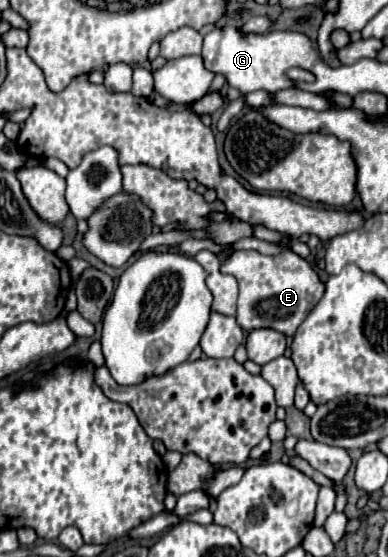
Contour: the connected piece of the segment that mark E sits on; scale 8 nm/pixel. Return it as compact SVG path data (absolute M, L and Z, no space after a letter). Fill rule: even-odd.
M234 251L222 261L222 273L234 275L240 283L236 323L244 331L274 329L284 335L294 335L316 301L324 295L324 283L320 283L316 271L294 251L274 257L260 255L258 251Z

